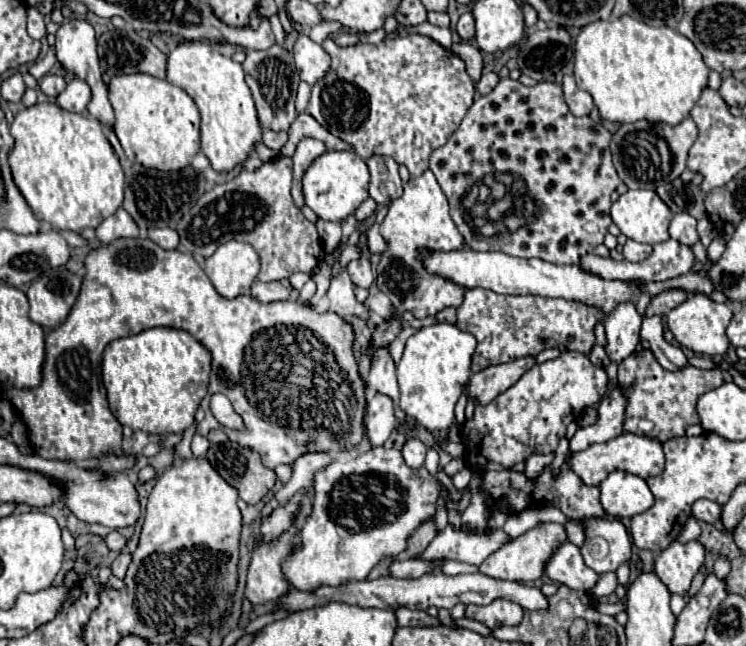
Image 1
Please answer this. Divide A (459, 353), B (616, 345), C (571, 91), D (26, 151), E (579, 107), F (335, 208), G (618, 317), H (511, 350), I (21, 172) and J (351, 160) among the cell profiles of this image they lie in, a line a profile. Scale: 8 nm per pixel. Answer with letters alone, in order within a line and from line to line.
A
B G
C E
D I
F J
H

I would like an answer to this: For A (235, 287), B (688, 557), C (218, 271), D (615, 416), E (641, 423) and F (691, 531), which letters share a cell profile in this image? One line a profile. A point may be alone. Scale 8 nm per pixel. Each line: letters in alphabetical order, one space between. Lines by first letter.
A C
B
D
E
F

